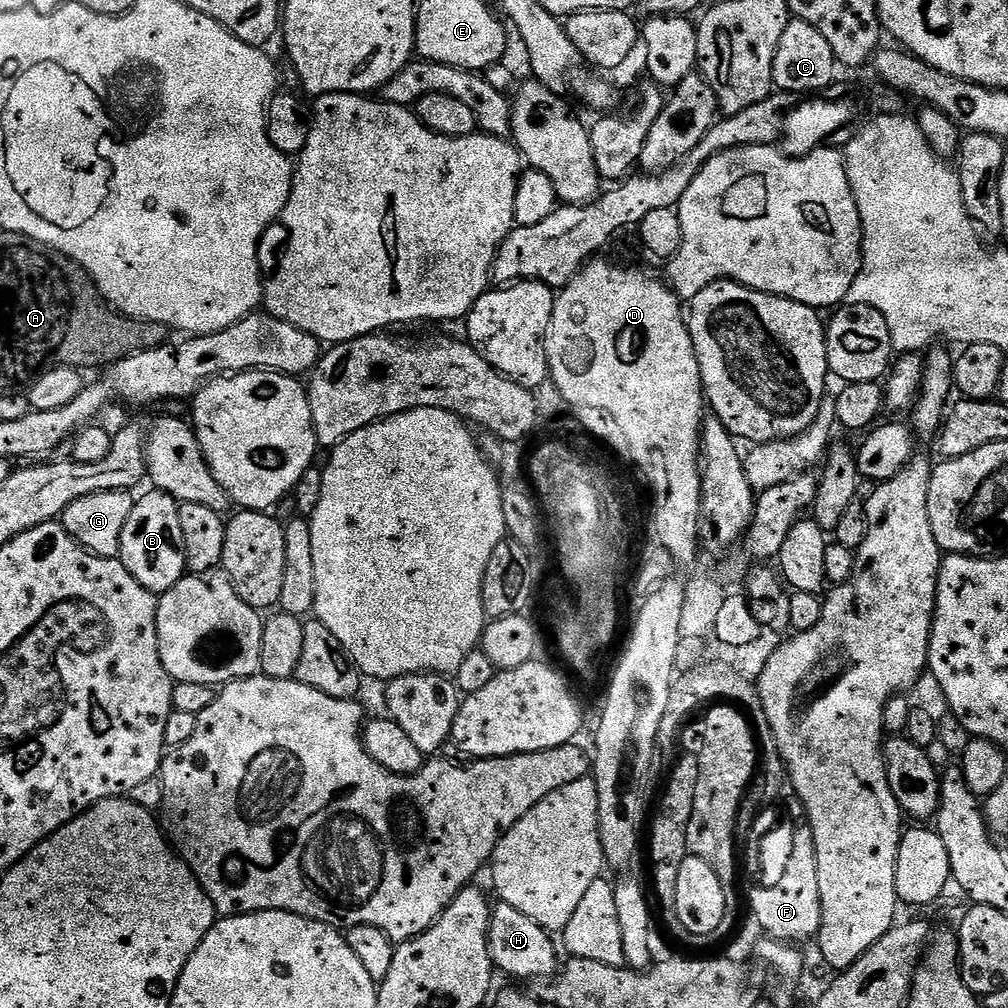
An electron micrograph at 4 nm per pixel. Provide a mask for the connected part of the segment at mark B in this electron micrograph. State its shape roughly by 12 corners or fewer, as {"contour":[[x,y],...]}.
{"contour":[[133,503],[118,559],[146,590],[184,577],[180,504]]}

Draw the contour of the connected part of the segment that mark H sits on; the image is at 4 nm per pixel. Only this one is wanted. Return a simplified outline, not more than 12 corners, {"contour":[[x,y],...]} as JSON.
{"contour":[[503,902],[488,923],[493,965],[520,980],[558,971],[553,937]]}

